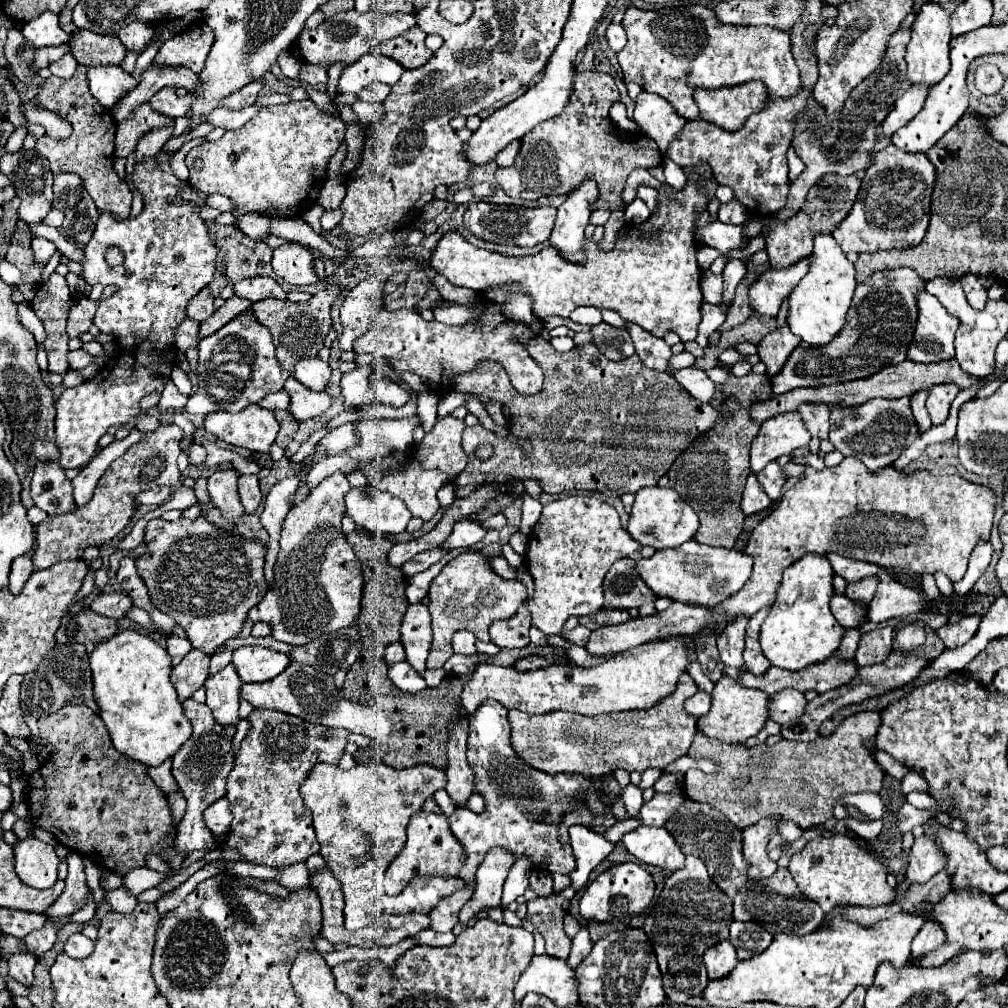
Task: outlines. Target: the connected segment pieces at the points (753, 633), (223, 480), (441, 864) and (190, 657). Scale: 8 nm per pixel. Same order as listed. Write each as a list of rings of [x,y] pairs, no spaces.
[[[760,609],[758,613],[752,615],[752,619],[748,621],[748,627],[746,627],[746,647],[744,647],[744,667],[754,673],[754,675],[764,675],[770,667],[770,663],[766,661],[764,653],[760,651],[760,645],[758,645],[758,629],[762,625],[762,621],[766,619],[766,613],[770,609]]]
[[[220,469],[208,477],[208,493],[210,493],[212,503],[218,509],[222,509],[222,513],[228,519],[234,519],[234,521],[240,521],[240,517],[244,513],[244,507],[238,499],[238,491],[236,491],[238,477],[240,475],[234,469]]]
[[[418,811],[410,823],[408,823],[408,839],[402,851],[396,855],[396,859],[390,863],[386,871],[386,881],[384,881],[384,891],[388,895],[398,895],[414,877],[422,873],[438,873],[442,877],[454,877],[458,869],[462,867],[462,845],[454,841],[454,835],[450,833],[448,819],[440,813],[426,813]]]
[[[192,649],[182,663],[178,663],[172,671],[172,681],[178,691],[180,703],[186,701],[196,689],[204,685],[210,673],[210,655],[206,655],[200,649]]]

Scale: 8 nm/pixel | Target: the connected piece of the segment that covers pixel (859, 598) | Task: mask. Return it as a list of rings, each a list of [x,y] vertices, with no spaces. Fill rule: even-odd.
[[[870,577],[870,581],[858,581],[854,585],[848,585],[844,595],[856,603],[862,603],[862,605],[868,605],[874,597],[874,589],[876,589],[878,581],[874,581],[874,577]]]

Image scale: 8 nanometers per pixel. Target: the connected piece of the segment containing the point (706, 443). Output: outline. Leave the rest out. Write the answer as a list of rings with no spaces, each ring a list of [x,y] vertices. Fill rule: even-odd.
[[[730,373],[724,385],[716,385],[714,397],[710,401],[710,405],[718,413],[730,415],[730,419],[718,421],[712,429],[708,429],[694,443],[690,443],[690,447],[684,449],[672,463],[670,471],[658,481],[660,487],[672,487],[674,491],[678,491],[678,495],[688,501],[698,513],[700,527],[694,535],[694,541],[732,549],[734,541],[742,533],[744,513],[740,509],[740,501],[746,477],[752,473],[748,453],[750,443],[760,429],[760,425],[754,423],[750,417],[750,405],[766,401],[770,395],[772,393],[768,385],[768,375],[748,373],[744,377],[734,377]]]

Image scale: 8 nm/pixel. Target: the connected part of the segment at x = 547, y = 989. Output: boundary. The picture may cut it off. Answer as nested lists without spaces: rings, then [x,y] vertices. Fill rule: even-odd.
[[[542,955],[532,957],[528,969],[522,973],[514,995],[520,1003],[526,993],[542,993],[552,999],[558,1007],[578,1003],[578,977],[576,971],[568,967],[566,961]]]

